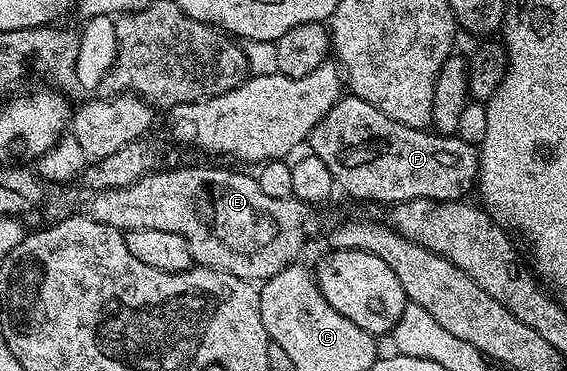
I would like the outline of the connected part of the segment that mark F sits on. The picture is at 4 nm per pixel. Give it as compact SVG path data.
M348 93L342 94L337 104L315 125L315 129L311 129L307 140L307 147L312 154L319 157L319 161L323 161L323 165L327 165L327 169L331 169L333 182L340 190L342 187L353 199L366 199L369 203L385 203L384 205L406 203L412 199L431 199L438 203L451 203L464 200L468 196L465 194L468 191L472 192L476 188L477 174L479 174L479 161L481 160L480 150L474 144L463 141L457 138L456 135L439 135L429 129L418 129L403 125L399 121L387 117L387 113L379 113L379 109L375 109L375 105L367 105L367 101L363 101L359 97Z

